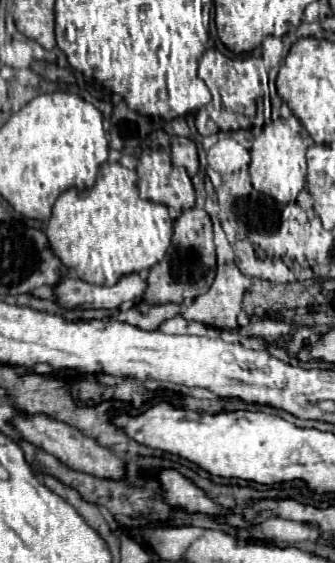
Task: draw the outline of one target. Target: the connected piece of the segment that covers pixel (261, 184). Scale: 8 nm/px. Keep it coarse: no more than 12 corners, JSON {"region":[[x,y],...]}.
{"region":[[295,115],[251,147],[257,191],[291,203],[305,187],[309,133]]}

